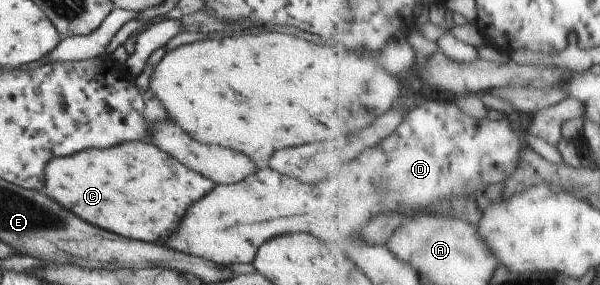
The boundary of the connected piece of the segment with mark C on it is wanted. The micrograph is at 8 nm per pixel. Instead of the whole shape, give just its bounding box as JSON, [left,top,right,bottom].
[40,142,215,242]

